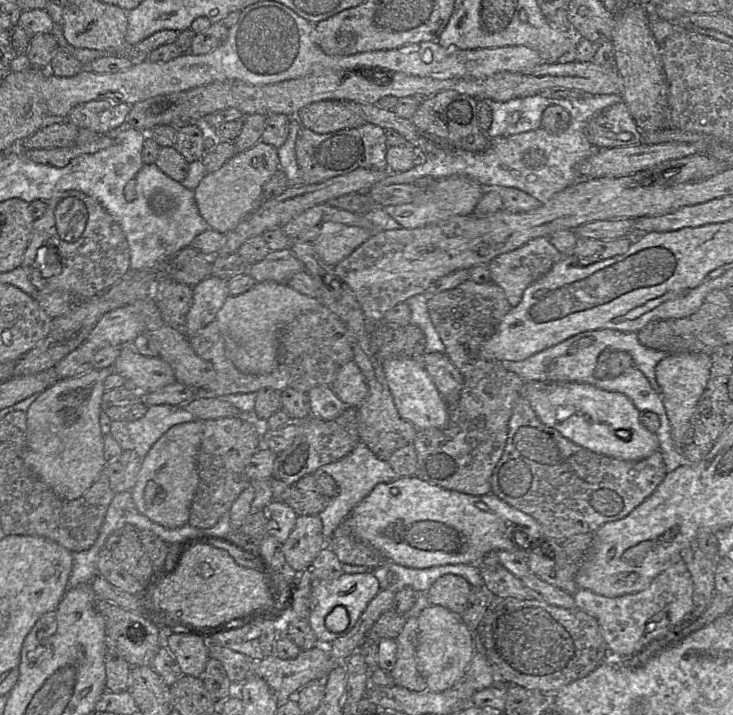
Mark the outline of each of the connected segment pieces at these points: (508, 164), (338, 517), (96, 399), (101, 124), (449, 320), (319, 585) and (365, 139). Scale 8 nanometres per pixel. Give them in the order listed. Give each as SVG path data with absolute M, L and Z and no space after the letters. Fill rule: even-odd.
M538 94L506 102L489 101L492 122L486 131L490 140L484 151L435 148L428 153L425 162L405 172L391 173L376 184L412 184L425 176L438 180L459 175L485 188L517 188L544 204L555 194L582 180L575 171L576 165L598 150L587 139L585 127L596 113L619 102L622 98L616 94L582 94L577 98L563 99L547 99ZM551 105L563 107L570 115L568 127L560 134L550 133L541 127L542 114Z
M361 442L345 457L322 466L317 471L333 478L339 488L338 494L328 501L326 508L318 515L323 524L323 535L326 538L330 538L333 535L337 527L376 485L380 483L392 483L399 478L387 461L376 457L373 452Z
M107 367L61 379L41 392L26 411L25 462L61 499L79 498L105 467L99 415L103 383L114 373Z
M93 100L75 106L65 120L80 129L105 135L125 123L130 108L125 102Z
M467 279L457 287L437 293L427 300L431 321L445 346L445 353L464 378L471 376L471 368L481 360L480 349L496 331L503 317L511 309L501 287L489 281L479 284Z
M371 571L343 573L334 580L314 580L307 621L319 644L329 646L336 639L347 634L380 590L379 582Z
M369 123L326 134L319 134L303 127L300 128L295 142L296 160L303 185L319 183L358 168L385 169L387 148L385 130Z

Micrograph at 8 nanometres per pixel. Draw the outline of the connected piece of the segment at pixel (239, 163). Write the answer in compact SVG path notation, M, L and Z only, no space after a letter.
M259 141L235 154L219 169L207 173L194 189L194 195L199 213L209 229L226 234L256 210L263 202L263 185L278 169L277 148Z

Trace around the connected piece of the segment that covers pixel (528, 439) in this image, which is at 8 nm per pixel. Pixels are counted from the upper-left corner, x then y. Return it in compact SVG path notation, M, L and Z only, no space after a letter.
M520 396L490 484L491 494L532 516L541 525L544 537L565 540L575 534L594 533L602 525L626 517L655 491L666 473L659 449L637 461L594 453L543 424L529 401Z

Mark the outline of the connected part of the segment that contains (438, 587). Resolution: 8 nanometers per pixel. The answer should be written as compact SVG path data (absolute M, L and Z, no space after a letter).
M445 574L439 577L425 595L431 605L437 605L462 614L470 599L472 586L462 576Z

